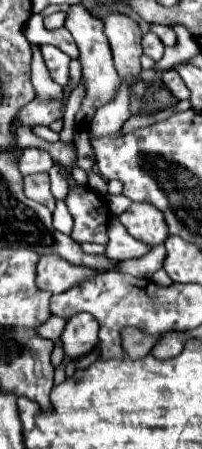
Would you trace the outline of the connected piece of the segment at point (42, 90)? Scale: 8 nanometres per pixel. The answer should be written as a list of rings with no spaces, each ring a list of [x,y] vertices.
[[[31,44],[31,49],[31,82],[37,98],[31,104],[23,106],[17,118],[21,120],[21,124],[49,126],[51,122],[63,118],[63,88],[51,80],[40,46]]]

